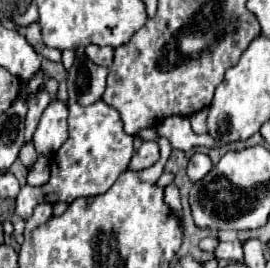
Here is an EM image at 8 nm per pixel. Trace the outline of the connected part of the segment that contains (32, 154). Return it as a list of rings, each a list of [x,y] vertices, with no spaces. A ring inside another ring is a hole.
[[[30,141],[30,143],[26,143],[26,145],[20,149],[20,161],[26,165],[26,169],[32,169],[32,165],[36,163],[36,159],[38,159],[38,153],[34,151],[34,145],[32,145],[32,141]]]

